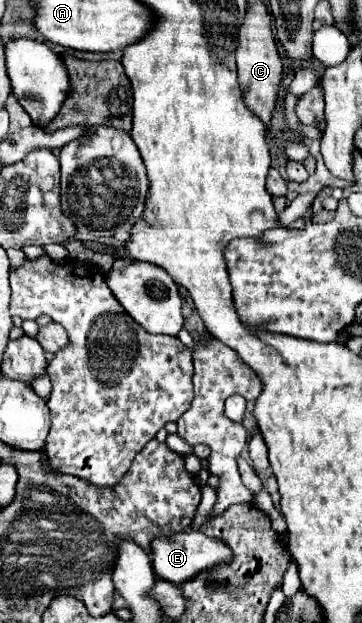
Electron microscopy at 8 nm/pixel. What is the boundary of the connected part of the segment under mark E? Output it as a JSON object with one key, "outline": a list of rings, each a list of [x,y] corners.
{"outline":[[[199,530],[175,532],[173,536],[167,536],[167,538],[161,536],[161,538],[151,542],[153,572],[157,574],[157,578],[167,580],[167,582],[177,584],[177,586],[183,584],[185,580],[193,578],[203,568],[211,568],[213,564],[225,564],[225,560],[231,560],[229,548],[225,548],[225,544],[221,544],[221,540],[213,540]]]}

